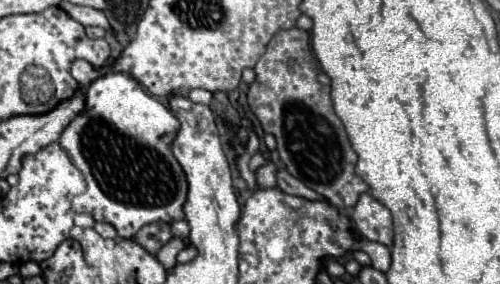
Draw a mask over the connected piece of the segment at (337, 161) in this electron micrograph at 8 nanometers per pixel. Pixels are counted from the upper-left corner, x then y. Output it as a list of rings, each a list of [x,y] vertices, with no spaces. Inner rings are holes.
[[[298,28],[274,34],[264,56],[254,66],[256,80],[248,88],[248,104],[258,116],[264,132],[274,134],[278,154],[286,170],[302,180],[308,188],[324,196],[340,212],[350,214],[360,194],[368,192],[368,184],[356,176],[356,152],[346,136],[346,130],[336,116],[330,100],[330,86],[318,82],[318,64],[310,52],[308,32]],[[306,36],[306,48],[304,48]],[[292,62],[292,70],[288,64]]]

